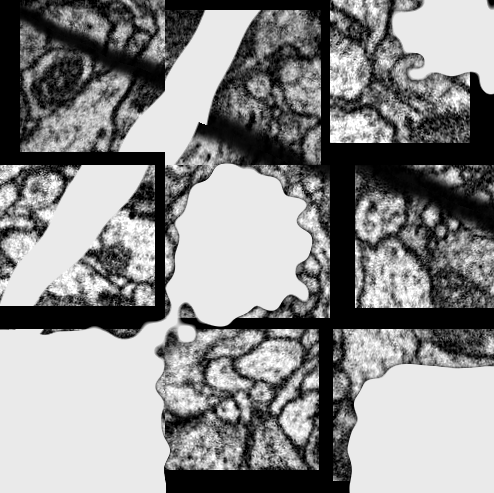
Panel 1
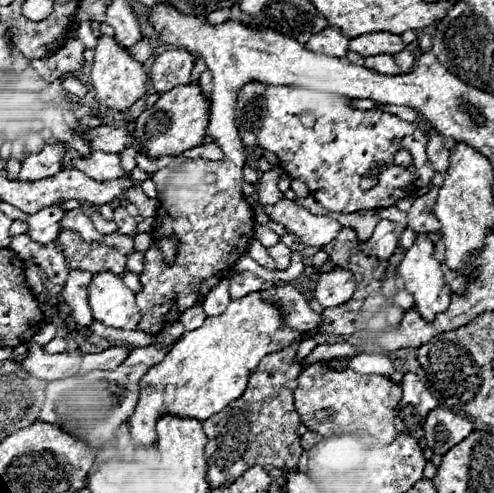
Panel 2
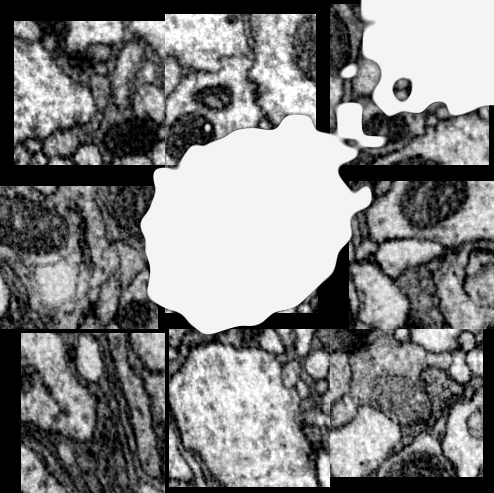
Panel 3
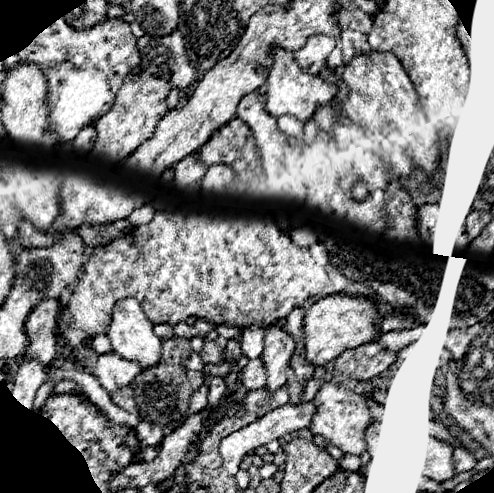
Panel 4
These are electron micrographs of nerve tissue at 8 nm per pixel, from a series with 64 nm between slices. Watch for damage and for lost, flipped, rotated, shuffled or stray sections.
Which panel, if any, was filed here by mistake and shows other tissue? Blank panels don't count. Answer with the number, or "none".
3

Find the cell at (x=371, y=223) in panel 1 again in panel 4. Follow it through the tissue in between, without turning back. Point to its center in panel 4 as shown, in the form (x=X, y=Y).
(x=187, y=173)

